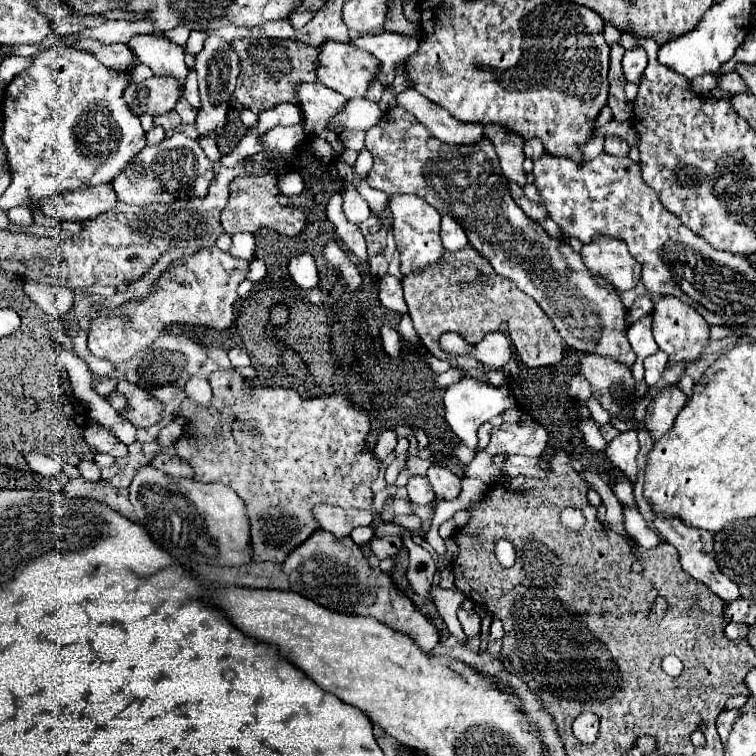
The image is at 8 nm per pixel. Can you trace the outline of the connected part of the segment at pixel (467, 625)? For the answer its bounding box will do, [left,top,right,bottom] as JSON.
[459,608,481,638]

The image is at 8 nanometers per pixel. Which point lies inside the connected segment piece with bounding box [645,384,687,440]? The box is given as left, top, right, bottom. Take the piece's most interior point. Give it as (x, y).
(661, 412)

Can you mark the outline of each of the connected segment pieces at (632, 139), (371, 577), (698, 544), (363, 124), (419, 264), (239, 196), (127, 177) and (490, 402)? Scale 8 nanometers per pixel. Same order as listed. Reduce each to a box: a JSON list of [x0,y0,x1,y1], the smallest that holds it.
[[593,120,638,146],[283,530,439,652],[655,516,741,602],[331,98,381,130],[391,196,445,274],[223,174,305,236],[113,132,215,204],[443,376,515,448]]

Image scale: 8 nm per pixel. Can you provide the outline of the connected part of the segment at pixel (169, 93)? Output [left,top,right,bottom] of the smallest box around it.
[123,76,181,116]

